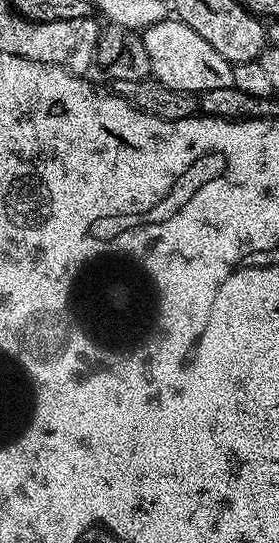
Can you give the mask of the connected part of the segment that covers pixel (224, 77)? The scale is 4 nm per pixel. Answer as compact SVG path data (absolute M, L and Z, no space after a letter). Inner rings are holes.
M168 16L163 18L157 24L153 24L148 30L142 31L143 43L145 44L145 53L149 55L149 68L151 69L151 78L156 82L165 84L165 88L173 88L174 90L180 90L186 94L201 95L205 92L209 92L213 88L229 88L233 86L233 72L231 71L232 63L225 60L225 56L221 56L221 52L217 52L217 48L213 48L213 44L208 44L202 36L197 36L197 32L193 32L193 28L189 28L189 24L179 21L178 17Z

